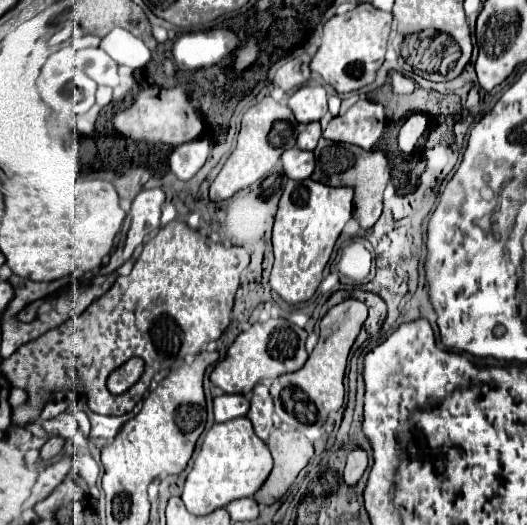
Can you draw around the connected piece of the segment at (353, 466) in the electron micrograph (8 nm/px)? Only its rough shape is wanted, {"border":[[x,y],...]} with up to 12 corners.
{"border":[[362,448],[348,454],[344,482],[354,486],[368,468]]}

